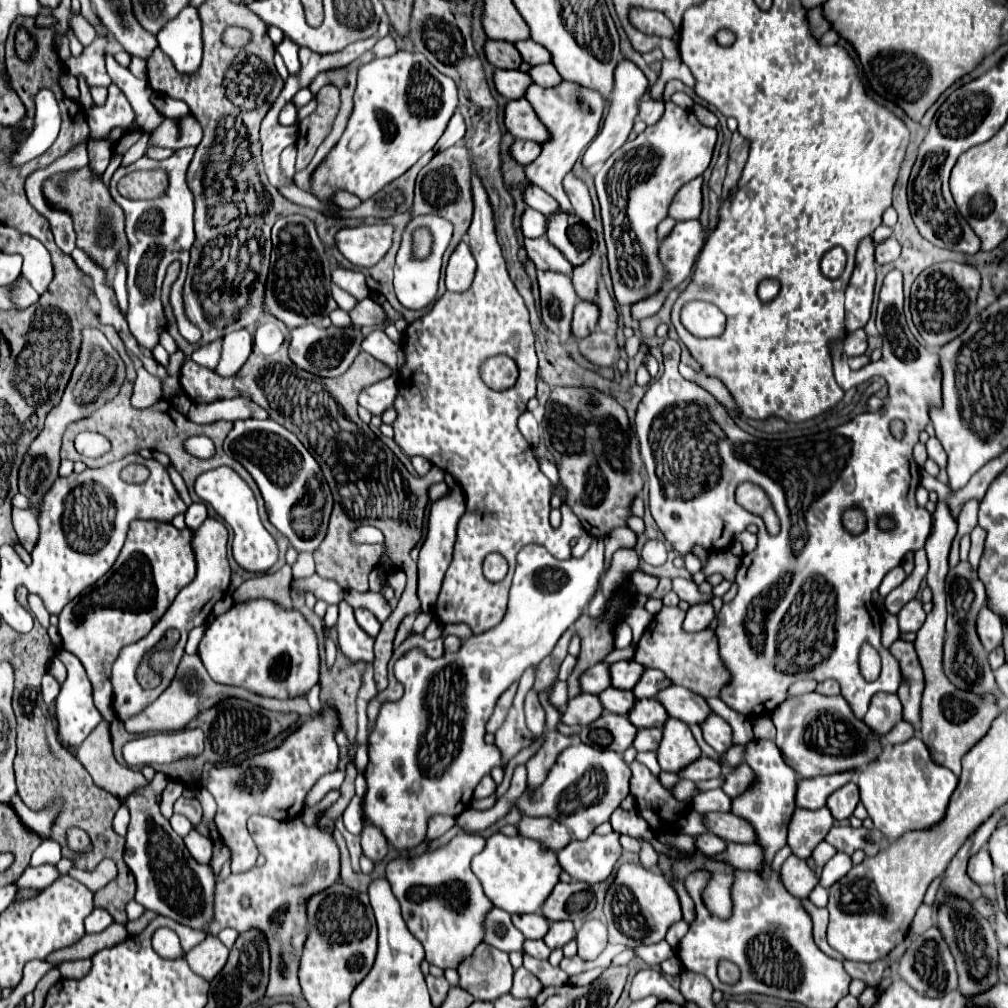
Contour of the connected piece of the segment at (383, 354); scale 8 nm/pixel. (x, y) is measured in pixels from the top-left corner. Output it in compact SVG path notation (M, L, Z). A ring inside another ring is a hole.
M383 329L371 331L371 333L363 339L361 347L363 347L367 353L371 353L375 359L379 359L379 361L383 361L385 365L389 365L389 367L395 371L395 375L397 375L397 371L399 371L401 365L403 365L405 355L403 355L403 351L401 351L401 345L393 343L393 341L385 335Z

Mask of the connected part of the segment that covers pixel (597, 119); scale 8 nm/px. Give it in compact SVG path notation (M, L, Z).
M561 81L555 87L539 87L531 83L531 87L527 87L525 91L525 99L531 103L539 121L545 123L551 135L551 141L543 145L543 153L525 167L525 175L533 185L539 185L541 189L545 189L559 203L561 211L573 213L573 207L561 187L561 181L573 169L581 151L593 141L593 137L599 131L599 123L601 123L603 109L605 109L603 95L587 87L579 87L571 81Z

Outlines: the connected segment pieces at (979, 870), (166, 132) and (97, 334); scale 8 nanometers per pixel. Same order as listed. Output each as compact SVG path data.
M985 849L977 851L967 863L967 875L981 887L993 885L993 863Z
M192 115L177 119L165 118L151 133L149 145L169 148L174 151L185 147L197 147L203 138L203 129Z
M83 327L81 335L83 335L83 341L79 347L79 359L77 359L77 365L65 387L65 393L63 393L61 401L47 413L43 431L37 435L37 439L27 449L23 463L19 467L19 491L29 497L43 495L51 487L51 483L57 479L61 437L63 437L67 425L91 415L103 403L107 403L111 397L115 397L125 379L125 365L123 365L119 353L107 341L107 337L99 329L93 329L93 327Z

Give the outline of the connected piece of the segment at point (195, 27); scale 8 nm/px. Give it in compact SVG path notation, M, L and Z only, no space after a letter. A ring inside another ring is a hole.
M187 6L171 21L167 21L159 35L159 47L171 57L177 71L195 73L201 65L203 43L201 43L201 19L197 9Z

